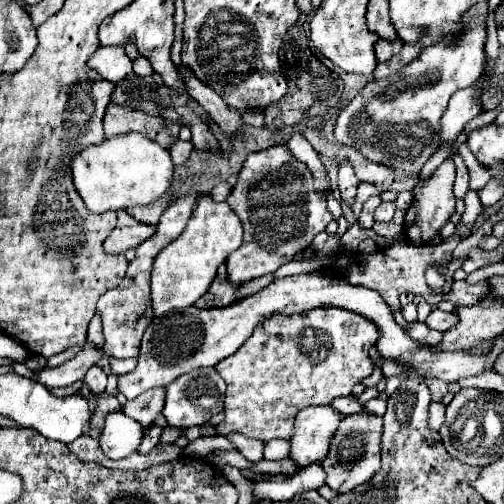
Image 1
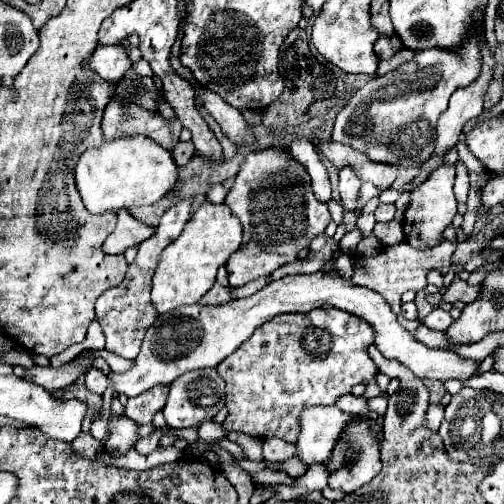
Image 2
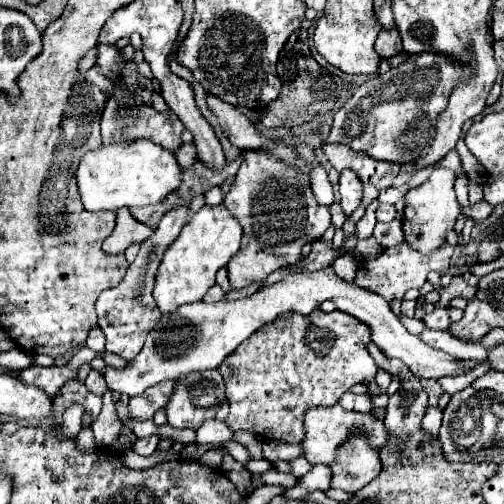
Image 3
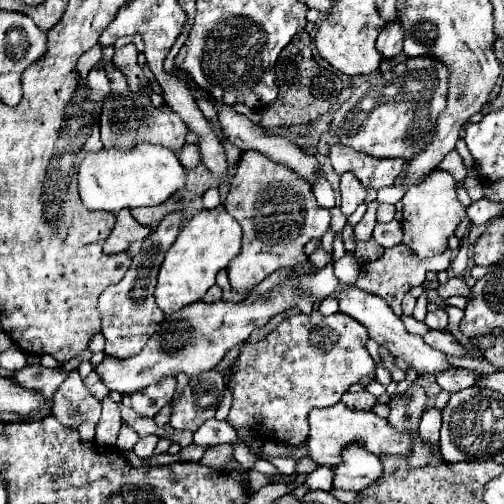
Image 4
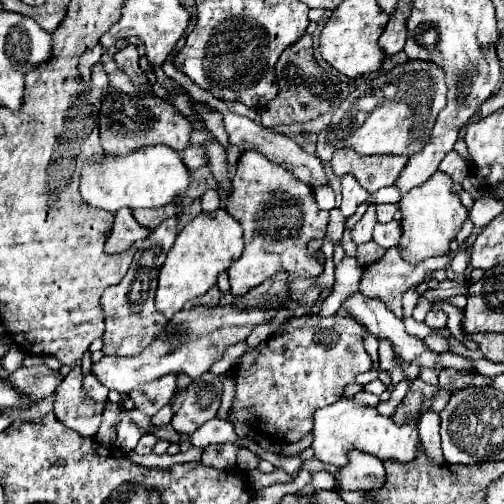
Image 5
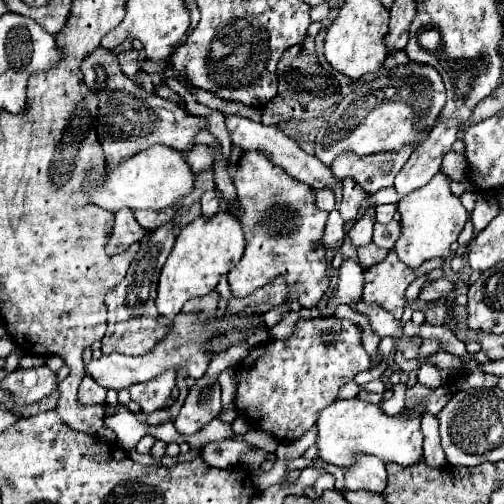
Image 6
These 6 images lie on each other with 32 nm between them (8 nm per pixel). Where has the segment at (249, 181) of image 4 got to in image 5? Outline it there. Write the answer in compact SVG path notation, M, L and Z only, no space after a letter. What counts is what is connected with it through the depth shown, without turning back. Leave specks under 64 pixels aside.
M250 150L238 160L238 170L232 178L232 192L226 198L226 210L244 228L244 252L228 268L232 294L244 296L272 274L286 270L288 282L292 282L294 298L302 298L302 302L306 298L312 306L318 298L318 290L308 284L312 284L324 266L314 260L314 254L310 254L306 246L314 238L324 238L330 220L328 212L318 208L312 188L300 182L284 166L274 164L264 154Z

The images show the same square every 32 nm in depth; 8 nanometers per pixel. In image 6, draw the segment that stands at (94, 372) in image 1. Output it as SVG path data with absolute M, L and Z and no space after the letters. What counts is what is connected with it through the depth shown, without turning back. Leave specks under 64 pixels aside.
M84 376L82 384L80 384L80 394L78 394L78 398L80 398L82 404L104 404L106 392L108 392L108 390L106 390L104 386L96 384L96 380L92 380L90 376Z

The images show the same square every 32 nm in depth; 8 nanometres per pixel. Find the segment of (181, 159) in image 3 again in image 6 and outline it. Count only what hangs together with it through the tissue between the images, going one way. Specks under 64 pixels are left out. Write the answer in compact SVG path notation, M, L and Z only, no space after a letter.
M194 146L192 150L184 152L182 156L194 172L200 172L200 170L206 170L212 166L212 152L208 146Z

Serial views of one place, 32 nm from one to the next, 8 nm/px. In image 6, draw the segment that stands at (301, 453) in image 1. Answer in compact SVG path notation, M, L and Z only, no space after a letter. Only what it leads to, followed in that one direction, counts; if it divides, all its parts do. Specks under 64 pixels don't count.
M358 398L336 400L320 412L316 428L318 458L340 468L350 466L354 462L354 454L372 454L384 462L396 462L402 466L410 466L422 458L424 436L420 432L420 414L386 416L380 412L378 404L366 404Z

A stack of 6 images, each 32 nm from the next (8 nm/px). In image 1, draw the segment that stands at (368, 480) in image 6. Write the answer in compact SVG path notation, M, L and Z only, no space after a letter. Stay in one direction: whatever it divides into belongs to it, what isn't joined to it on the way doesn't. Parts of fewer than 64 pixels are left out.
M360 412L346 416L332 436L326 460L318 464L326 472L326 484L336 492L350 492L358 484L368 482L380 468L380 440L382 440L382 416Z

